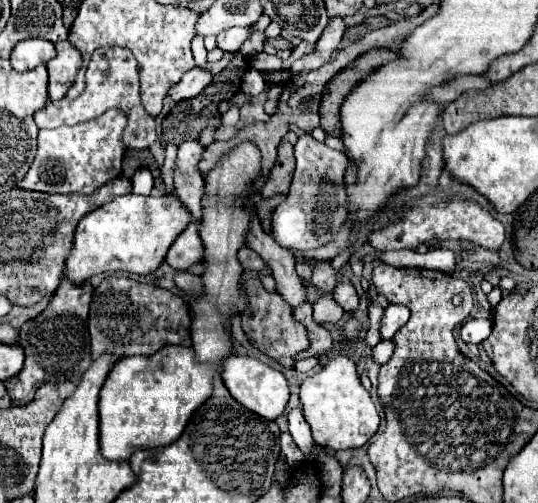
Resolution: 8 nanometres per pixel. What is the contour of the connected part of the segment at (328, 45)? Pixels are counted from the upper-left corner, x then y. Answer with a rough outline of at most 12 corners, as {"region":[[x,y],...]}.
{"region":[[331,18],[315,52],[299,58],[291,74],[305,74],[331,60],[343,34],[343,18]]}

